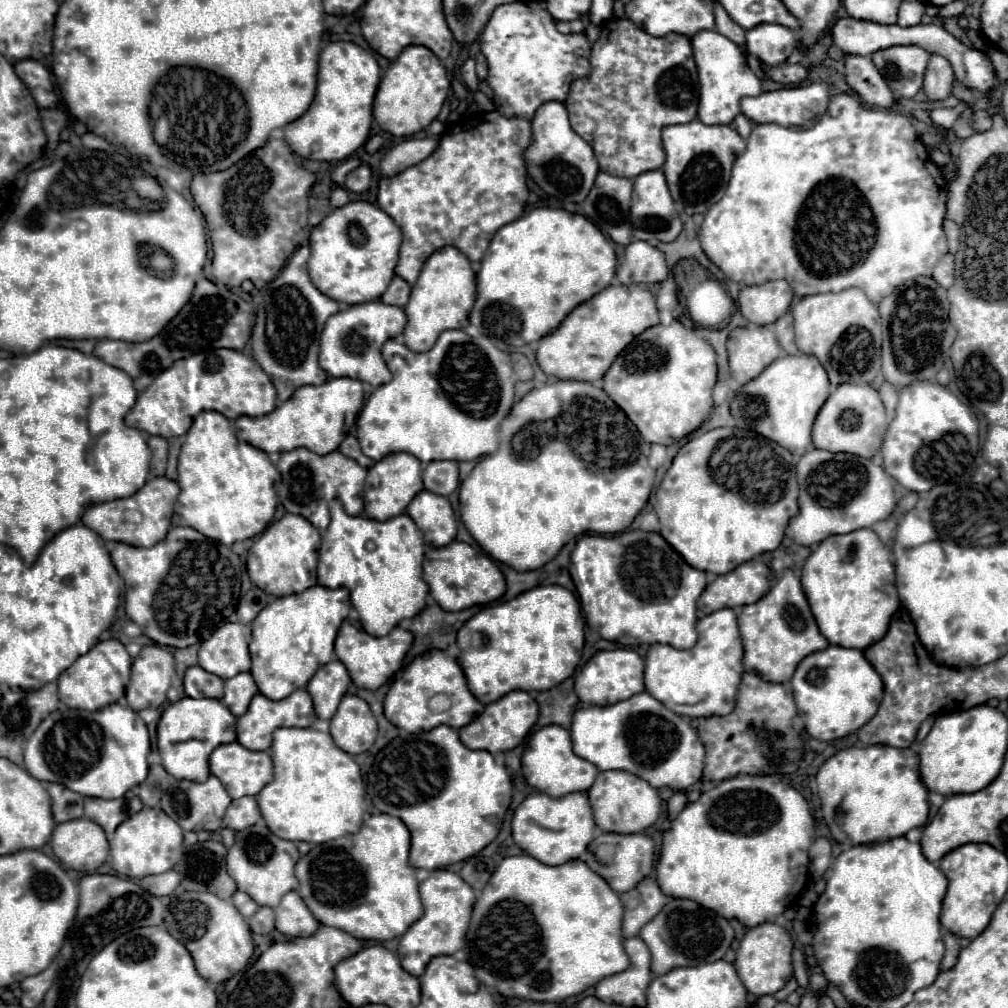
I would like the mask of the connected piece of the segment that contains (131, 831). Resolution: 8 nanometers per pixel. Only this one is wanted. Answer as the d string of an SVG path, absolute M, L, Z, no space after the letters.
M143 807L137 815L129 817L125 823L121 823L121 827L117 827L109 845L111 845L111 867L119 875L141 879L147 875L165 873L173 869L183 851L183 831L159 807L155 809Z

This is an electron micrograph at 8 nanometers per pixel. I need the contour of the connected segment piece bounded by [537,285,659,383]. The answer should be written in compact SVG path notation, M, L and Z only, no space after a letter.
M607 287L593 299L575 307L565 323L551 335L539 341L537 363L543 373L555 379L577 379L577 381L599 381L611 367L613 359L645 329L659 323L655 297L645 287Z

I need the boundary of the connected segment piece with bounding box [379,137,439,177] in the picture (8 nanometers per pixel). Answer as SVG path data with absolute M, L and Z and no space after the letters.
M423 137L423 139L405 139L403 143L395 145L379 165L379 171L383 177L395 177L403 169L421 163L425 157L433 153L437 147L439 137Z

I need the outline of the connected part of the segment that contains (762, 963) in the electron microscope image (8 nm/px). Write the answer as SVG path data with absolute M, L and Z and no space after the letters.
M763 923L749 929L737 949L737 959L735 959L735 969L745 989L755 997L775 995L779 989L783 989L789 977L793 975L791 949L793 949L793 941L789 933L775 923Z

